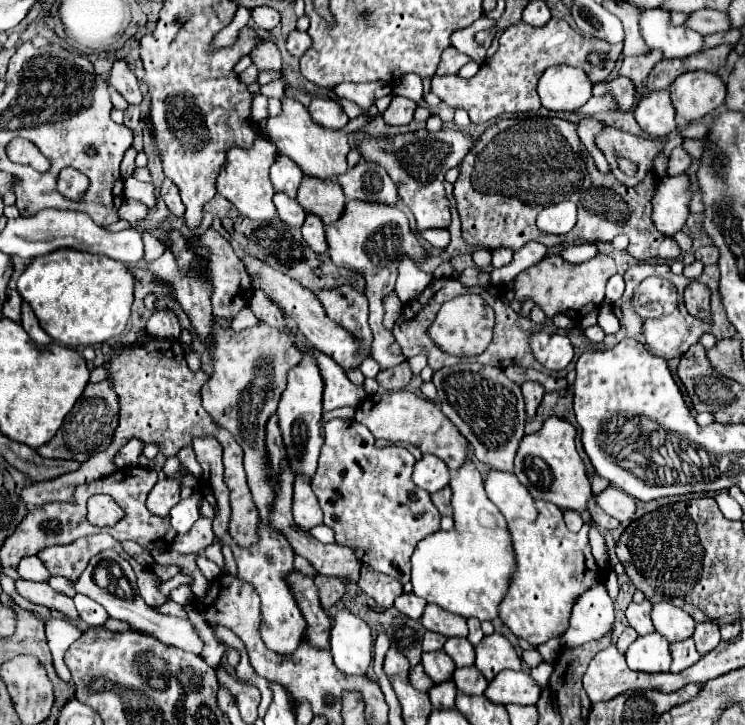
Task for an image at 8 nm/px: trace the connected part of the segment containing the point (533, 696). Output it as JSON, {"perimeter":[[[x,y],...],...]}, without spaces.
{"perimeter":[[[502,671],[490,681],[484,695],[496,704],[534,705],[540,697],[540,687],[528,673]]]}

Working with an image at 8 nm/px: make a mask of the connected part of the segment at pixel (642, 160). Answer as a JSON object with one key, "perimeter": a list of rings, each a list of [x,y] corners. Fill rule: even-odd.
{"perimeter":[[[606,127],[606,131],[596,137],[596,141],[606,155],[610,169],[618,169],[618,159],[630,159],[636,163],[638,181],[642,181],[642,175],[646,171],[652,171],[652,159],[664,147],[664,141],[660,139],[642,139],[614,127]]]}

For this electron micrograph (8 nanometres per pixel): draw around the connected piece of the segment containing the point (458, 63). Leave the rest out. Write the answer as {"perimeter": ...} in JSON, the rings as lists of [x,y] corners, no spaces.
{"perimeter":[[[450,47],[442,53],[440,65],[436,69],[436,75],[456,75],[460,71],[460,67],[464,67],[470,61],[468,55],[460,53],[456,47]]]}

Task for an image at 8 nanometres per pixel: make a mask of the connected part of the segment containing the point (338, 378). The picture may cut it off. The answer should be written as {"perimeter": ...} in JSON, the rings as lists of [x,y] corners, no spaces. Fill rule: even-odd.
{"perimeter":[[[306,343],[306,347],[308,347],[308,353],[316,359],[324,381],[324,401],[322,401],[324,411],[332,411],[336,407],[346,407],[346,405],[358,407],[366,399],[366,393],[362,391],[362,387],[350,383],[344,369],[332,357],[326,357],[310,343]]]}

